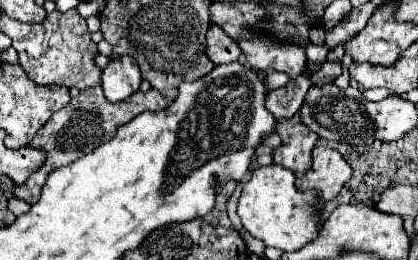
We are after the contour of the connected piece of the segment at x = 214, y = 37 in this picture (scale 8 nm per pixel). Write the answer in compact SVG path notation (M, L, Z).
M211 25L209 31L207 31L207 49L205 49L205 53L207 53L207 57L215 65L221 65L221 63L233 63L233 61L237 61L239 55L241 55L241 49L217 25Z

